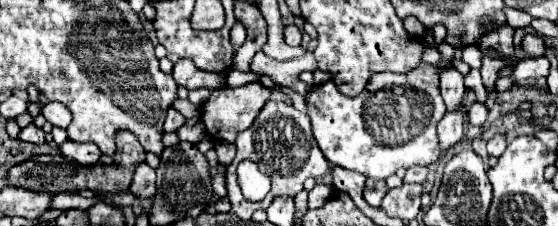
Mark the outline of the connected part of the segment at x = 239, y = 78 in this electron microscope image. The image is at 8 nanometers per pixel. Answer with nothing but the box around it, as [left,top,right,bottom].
[224,70,258,88]

